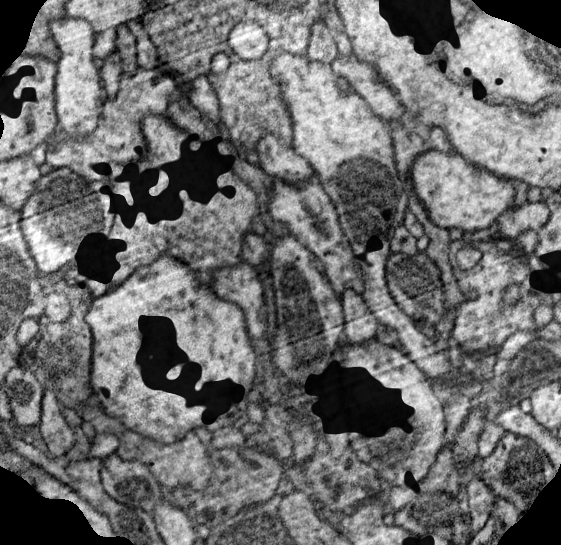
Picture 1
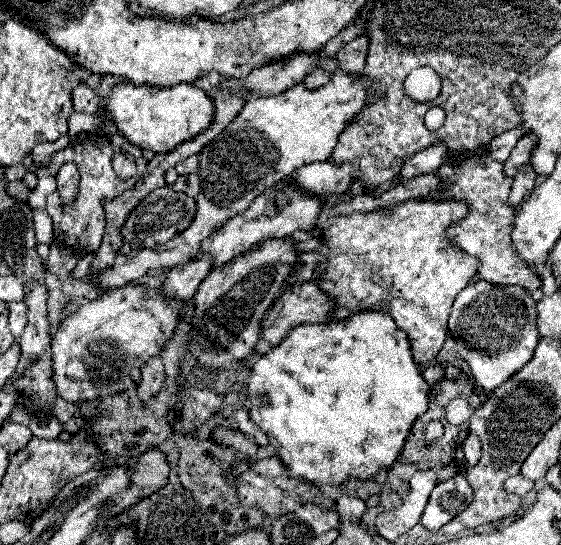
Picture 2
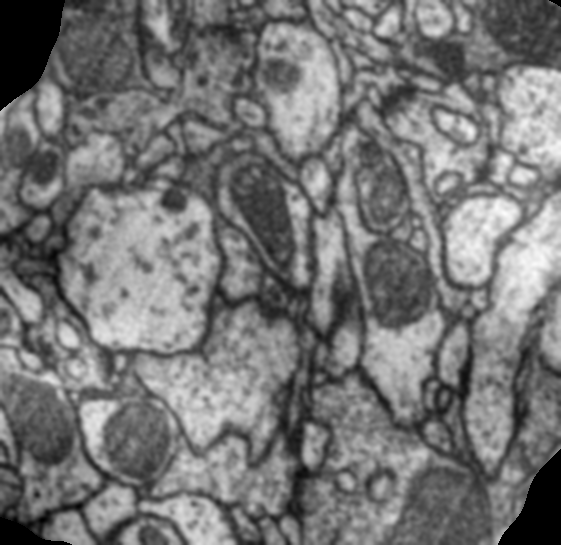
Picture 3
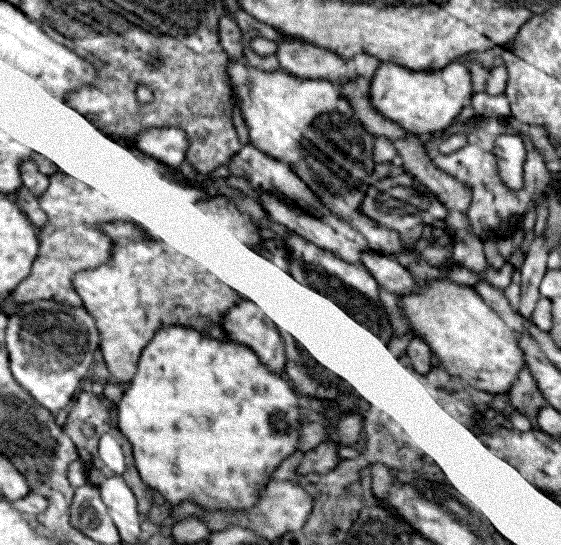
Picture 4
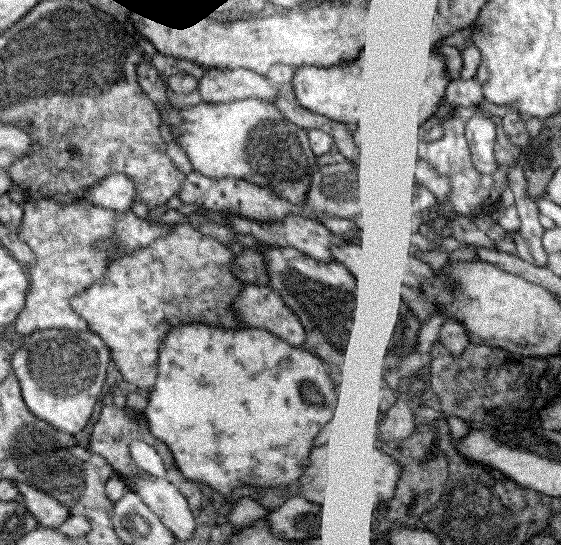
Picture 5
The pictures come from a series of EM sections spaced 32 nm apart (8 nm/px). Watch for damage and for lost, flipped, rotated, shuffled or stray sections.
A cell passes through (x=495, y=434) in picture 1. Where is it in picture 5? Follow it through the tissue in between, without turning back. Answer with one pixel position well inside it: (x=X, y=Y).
(x=558, y=265)

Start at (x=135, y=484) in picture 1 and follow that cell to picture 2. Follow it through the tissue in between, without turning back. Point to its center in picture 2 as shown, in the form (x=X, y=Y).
(x=308, y=528)

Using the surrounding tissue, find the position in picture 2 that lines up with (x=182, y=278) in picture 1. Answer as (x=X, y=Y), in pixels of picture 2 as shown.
(x=363, y=325)

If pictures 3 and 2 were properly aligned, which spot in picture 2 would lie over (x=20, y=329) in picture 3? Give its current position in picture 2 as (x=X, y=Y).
(x=449, y=477)

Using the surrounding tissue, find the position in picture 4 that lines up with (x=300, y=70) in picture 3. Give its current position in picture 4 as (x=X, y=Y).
(x=474, y=343)

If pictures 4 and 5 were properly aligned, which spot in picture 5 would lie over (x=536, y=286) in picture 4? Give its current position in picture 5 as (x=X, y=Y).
(x=540, y=243)

